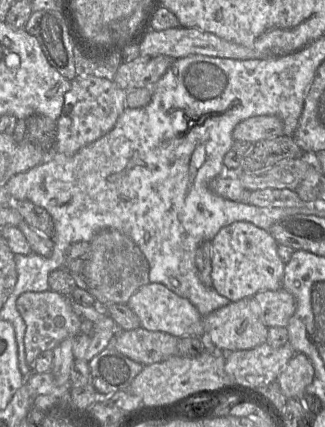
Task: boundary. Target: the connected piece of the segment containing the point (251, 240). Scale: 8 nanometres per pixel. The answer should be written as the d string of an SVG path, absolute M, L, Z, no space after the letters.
M237 221L219 230L212 239L212 287L230 302L251 298L261 291L274 291L282 288L286 264L277 253L278 243L268 230L250 222Z

